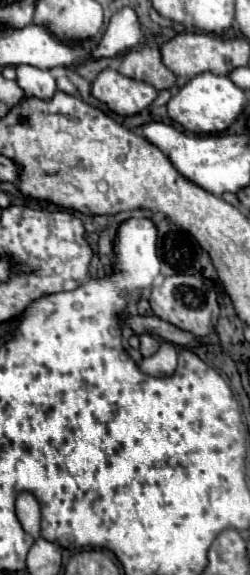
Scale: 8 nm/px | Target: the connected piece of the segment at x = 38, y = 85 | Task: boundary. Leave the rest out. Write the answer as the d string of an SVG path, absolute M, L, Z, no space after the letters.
M18 65L16 67L16 83L22 87L26 97L50 99L56 93L56 81L46 69L38 69L32 65Z

